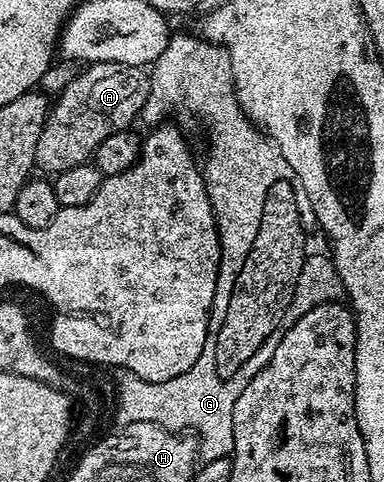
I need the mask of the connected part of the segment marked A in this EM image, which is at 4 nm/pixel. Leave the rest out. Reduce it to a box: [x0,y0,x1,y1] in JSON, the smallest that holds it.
[35,62,149,174]

